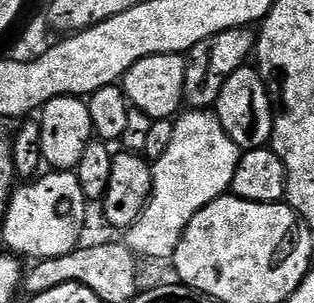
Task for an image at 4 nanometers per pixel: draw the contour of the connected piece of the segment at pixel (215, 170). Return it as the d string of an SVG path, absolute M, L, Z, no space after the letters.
M183 111L174 120L172 142L168 150L164 150L159 160L153 161L154 181L150 197L140 218L136 218L132 227L125 229L126 247L143 261L169 261L188 222L192 222L192 218L204 210L204 206L230 192L230 183L241 157L242 152L236 142L228 138L224 126L213 111Z

